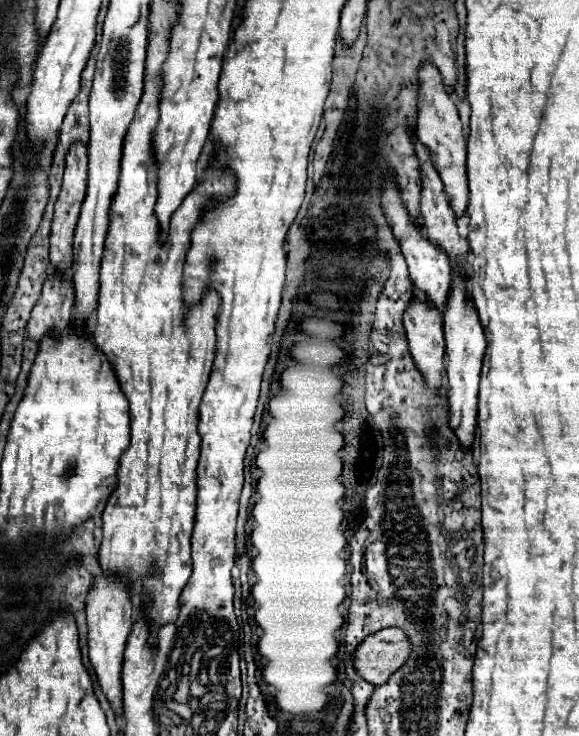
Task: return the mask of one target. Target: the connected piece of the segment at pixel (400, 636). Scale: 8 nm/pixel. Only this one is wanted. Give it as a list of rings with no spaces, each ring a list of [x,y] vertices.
[[[384,628],[370,634],[354,650],[354,670],[372,686],[380,686],[394,670],[404,666],[410,654],[410,642],[402,630]]]

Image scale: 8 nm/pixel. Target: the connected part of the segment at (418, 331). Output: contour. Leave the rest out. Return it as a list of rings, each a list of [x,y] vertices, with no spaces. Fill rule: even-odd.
[[[414,298],[404,314],[404,328],[408,338],[410,356],[422,374],[426,386],[430,390],[442,388],[442,376],[444,376],[444,332],[442,332],[442,312],[436,308],[426,306],[426,302]]]

